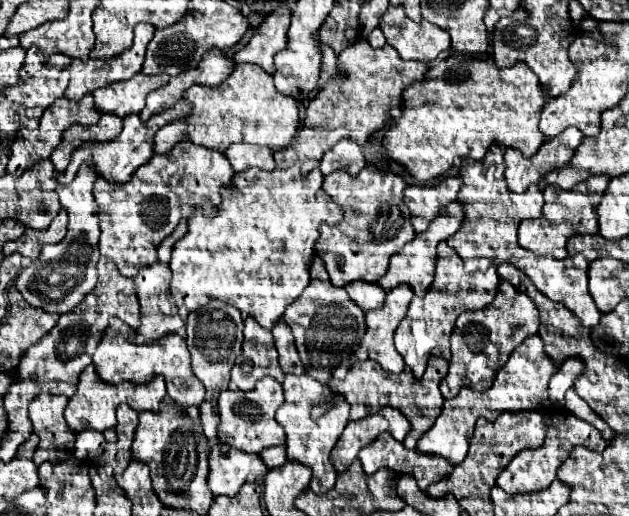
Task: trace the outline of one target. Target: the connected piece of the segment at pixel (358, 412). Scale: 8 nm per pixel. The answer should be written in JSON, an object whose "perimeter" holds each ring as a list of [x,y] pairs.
{"perimeter":[[[430,356],[430,364],[426,366],[426,372],[422,378],[416,378],[414,372],[404,370],[402,374],[392,374],[380,368],[380,364],[374,364],[372,360],[366,362],[356,362],[350,372],[346,374],[346,380],[330,380],[330,388],[334,392],[340,392],[352,406],[352,414],[350,420],[360,420],[368,414],[374,414],[380,406],[392,406],[398,408],[412,424],[412,432],[416,436],[416,440],[404,440],[406,448],[414,448],[418,442],[418,436],[422,436],[422,432],[430,430],[430,424],[434,424],[434,420],[438,418],[438,412],[442,410],[442,394],[438,390],[440,380],[446,376],[448,372],[448,362],[440,356]]]}

